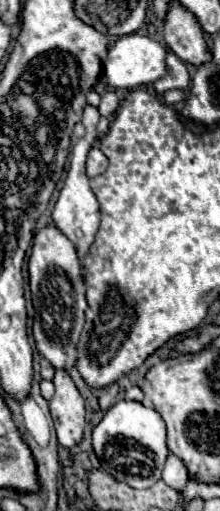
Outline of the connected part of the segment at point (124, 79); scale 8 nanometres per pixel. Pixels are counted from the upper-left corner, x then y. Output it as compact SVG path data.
M125 35L119 37L107 51L105 61L103 61L103 73L107 77L107 83L115 89L135 89L139 85L149 85L155 83L165 75L165 49L161 43L157 43L149 35Z

